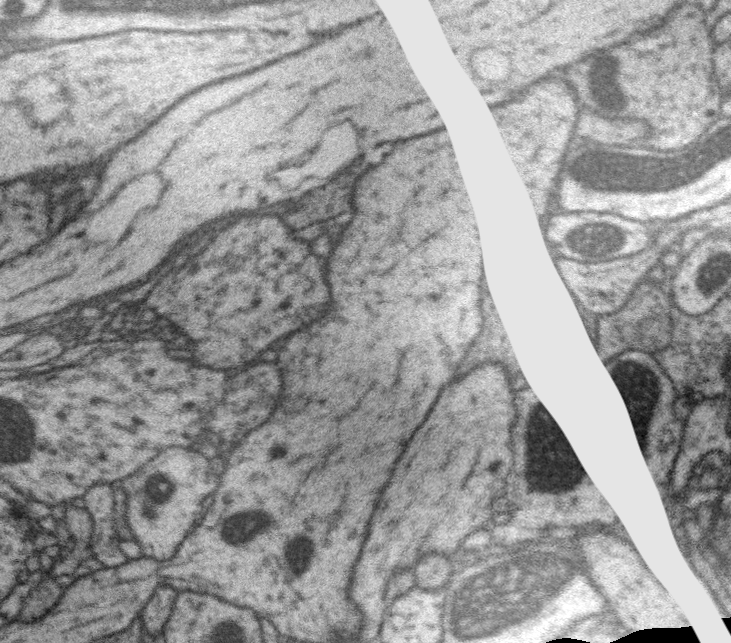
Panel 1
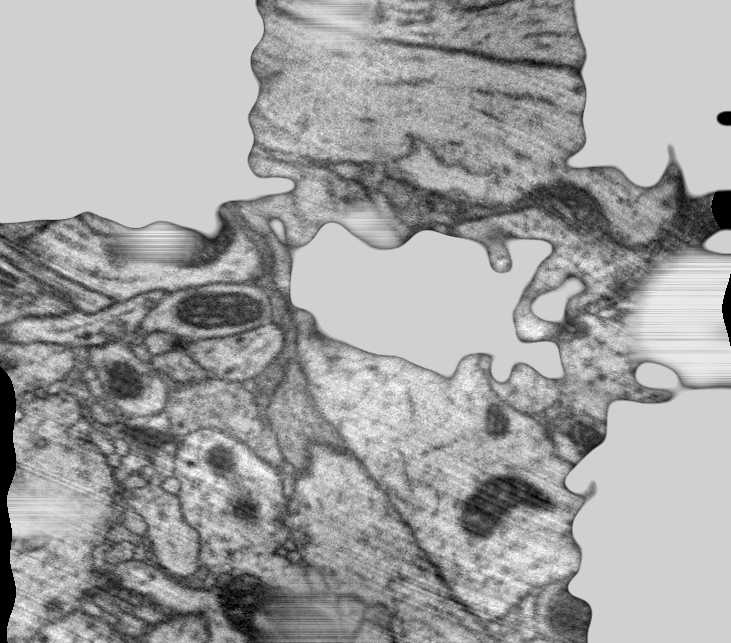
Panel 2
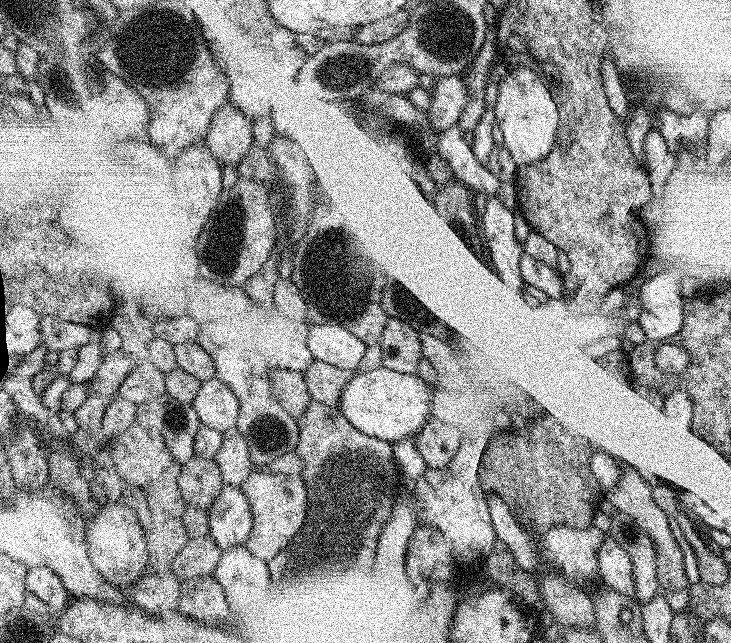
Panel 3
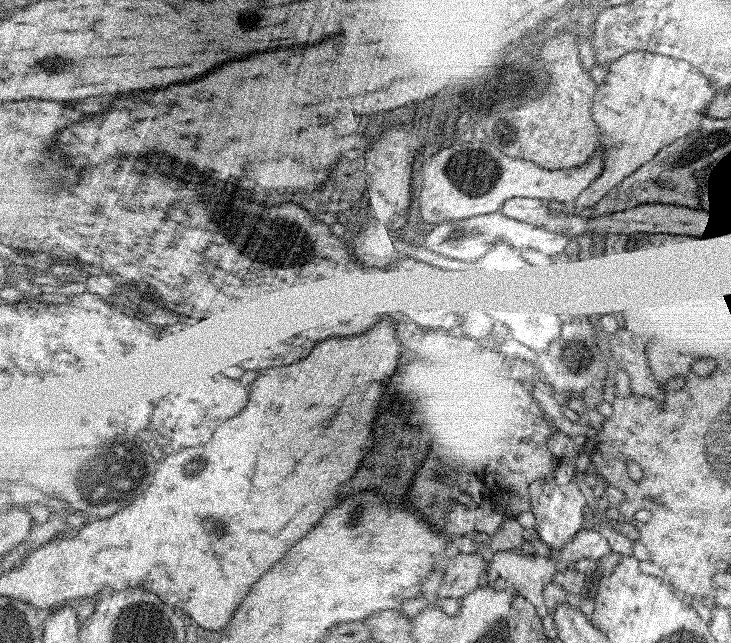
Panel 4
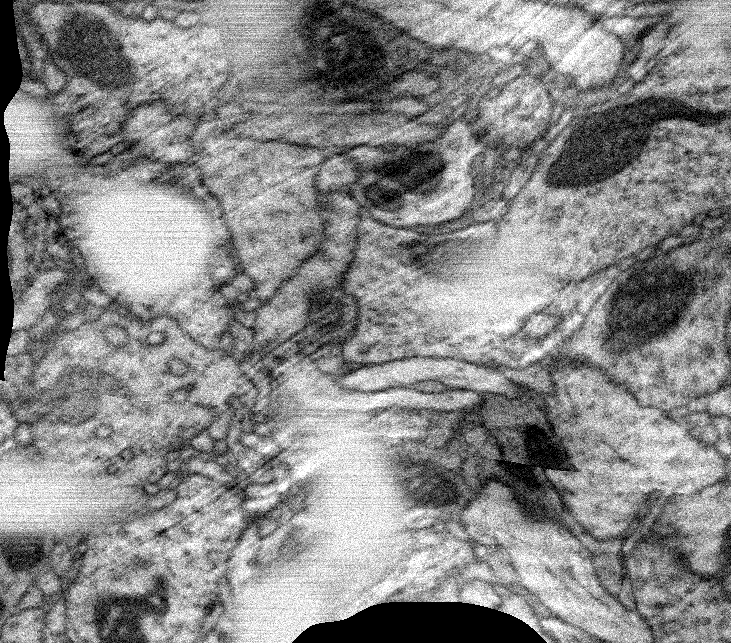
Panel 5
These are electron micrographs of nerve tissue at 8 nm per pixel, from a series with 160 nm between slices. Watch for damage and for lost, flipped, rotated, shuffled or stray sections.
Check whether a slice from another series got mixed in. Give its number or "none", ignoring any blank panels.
3

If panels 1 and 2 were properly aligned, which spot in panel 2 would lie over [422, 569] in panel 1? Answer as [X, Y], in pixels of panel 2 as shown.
[336, 608]

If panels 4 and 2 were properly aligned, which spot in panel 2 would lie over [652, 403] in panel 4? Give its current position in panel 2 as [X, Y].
[92, 428]

